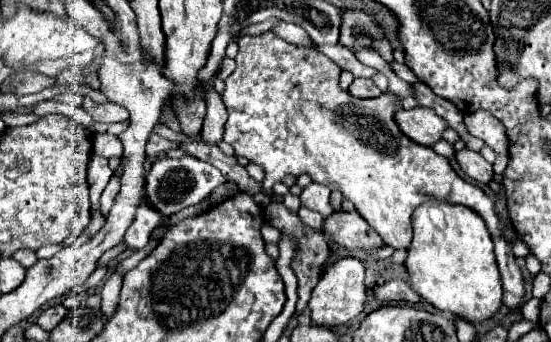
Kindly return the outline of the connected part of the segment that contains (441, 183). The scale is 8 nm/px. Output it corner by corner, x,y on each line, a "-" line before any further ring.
265,32
259,36
249,36
249,34
241,36
235,62
237,68
225,80
225,90
221,94
229,114
225,122
223,140
233,146
237,156
249,158
251,162
263,166
265,188
271,188
275,182
281,182
283,176
291,174
297,178
299,174
307,172
313,176
315,182
325,184
331,190
339,190
347,200
351,200
357,212
367,220
367,224
383,238
385,246
405,248
405,250
409,248
413,238
411,214
419,204
423,204
425,200
437,200
437,202
467,206
485,220
485,226
495,244
495,256
503,280
503,292
505,292
503,294
505,306
517,310
523,304
523,296
525,296
523,274
515,262
509,240
499,228
499,216
493,208
493,202
487,198
483,190
459,178
453,172
447,158
435,154
433,148
419,146
417,142
401,134
399,126
395,126
391,118
393,110
397,110
393,96
381,94
379,98
373,100
353,98
349,92
343,92
339,88
341,68
333,60
329,60
315,48
293,46
281,40
275,32

